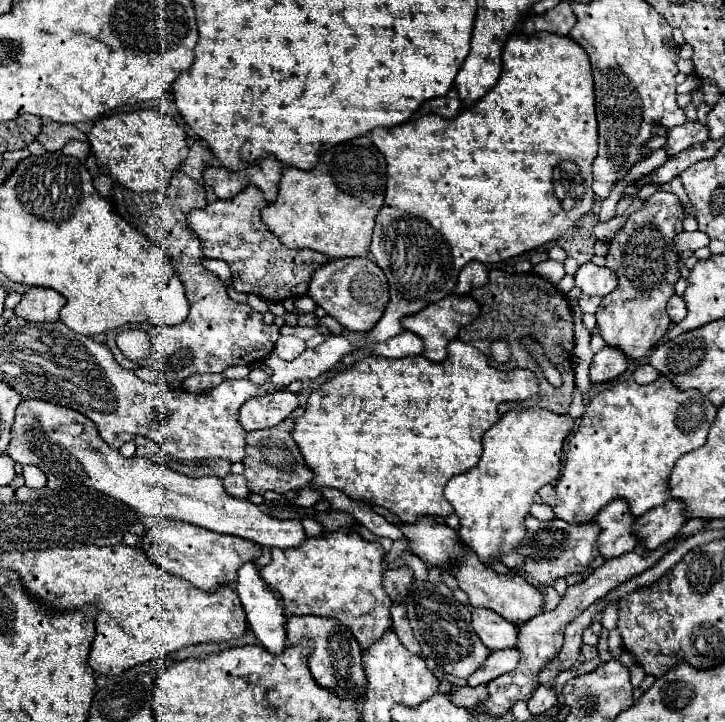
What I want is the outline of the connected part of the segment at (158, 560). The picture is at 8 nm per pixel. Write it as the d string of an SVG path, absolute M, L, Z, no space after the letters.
M159 520L153 528L147 530L141 546L145 554L163 570L185 578L193 586L207 592L217 592L219 588L235 582L237 570L261 556L261 548L249 540L241 540L229 534L217 534L181 520Z

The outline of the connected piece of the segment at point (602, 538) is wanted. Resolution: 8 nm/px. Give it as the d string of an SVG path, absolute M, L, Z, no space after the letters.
M613 500L607 504L595 518L601 532L597 538L599 554L603 560L611 560L617 556L623 556L625 552L631 552L637 546L635 536L631 534L633 516L629 512L629 506L625 500Z

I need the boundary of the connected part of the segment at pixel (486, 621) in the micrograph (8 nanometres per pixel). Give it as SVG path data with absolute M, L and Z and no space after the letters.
M473 610L473 630L489 650L507 650L517 644L517 628L493 610Z

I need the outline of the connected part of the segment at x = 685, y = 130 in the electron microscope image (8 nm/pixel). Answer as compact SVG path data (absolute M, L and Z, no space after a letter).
M685 122L683 126L677 126L673 130L669 130L669 138L667 138L667 156L673 158L677 156L681 150L685 148L691 148L693 144L699 144L699 142L705 142L709 136L707 136L707 128L699 122Z

